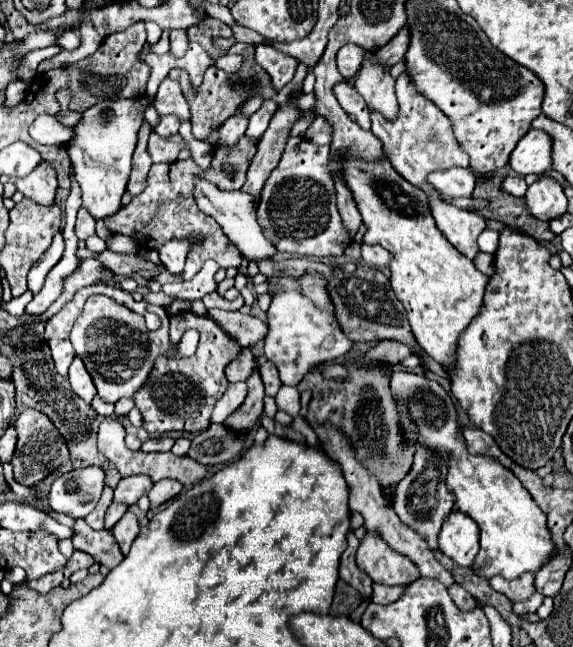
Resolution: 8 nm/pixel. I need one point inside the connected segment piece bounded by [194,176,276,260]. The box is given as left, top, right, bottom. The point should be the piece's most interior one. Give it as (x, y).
(235, 211)

